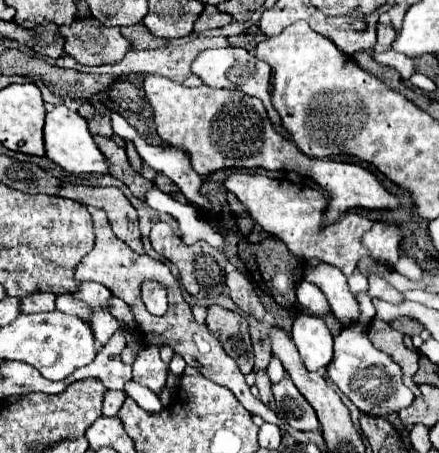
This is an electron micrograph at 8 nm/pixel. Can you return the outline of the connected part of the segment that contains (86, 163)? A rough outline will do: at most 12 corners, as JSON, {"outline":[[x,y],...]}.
{"outline":[[47,112],[47,158],[71,174],[109,174],[85,118]]}

